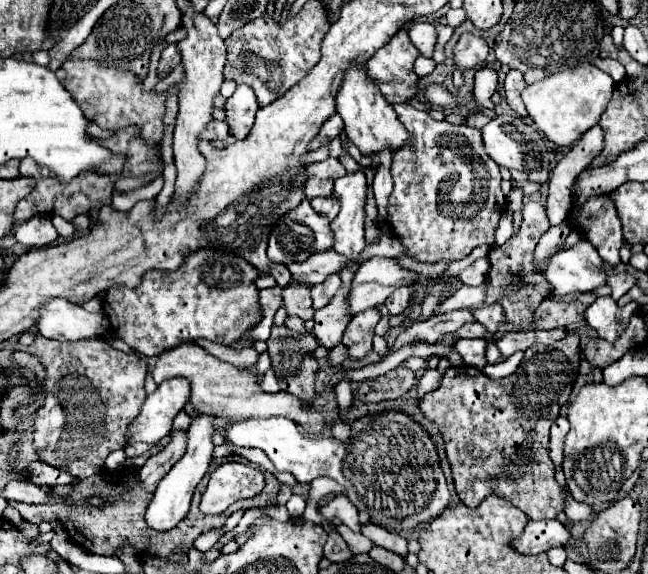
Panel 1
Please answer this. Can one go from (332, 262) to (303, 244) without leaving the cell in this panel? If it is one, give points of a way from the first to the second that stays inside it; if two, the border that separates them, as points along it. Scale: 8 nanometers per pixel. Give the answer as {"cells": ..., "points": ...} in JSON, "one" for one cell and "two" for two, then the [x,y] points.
{"cells":"two","points":[[285,267],[290,265],[292,261],[298,263],[307,261],[307,258],[310,258],[317,252],[324,252],[333,247]]}

